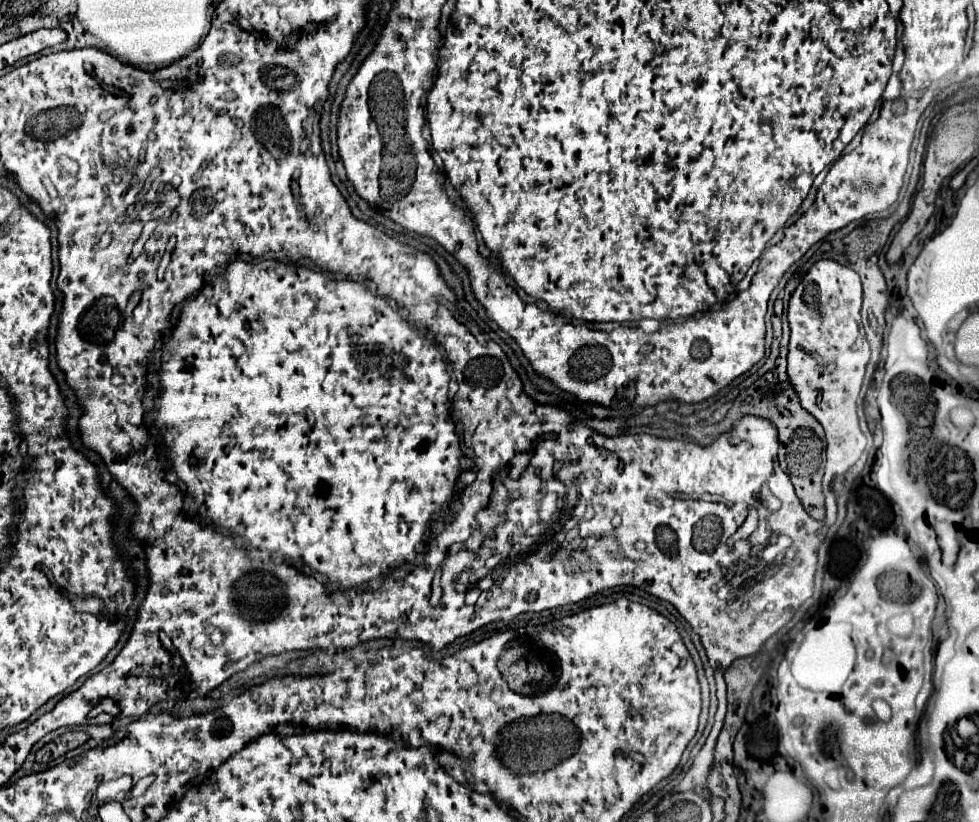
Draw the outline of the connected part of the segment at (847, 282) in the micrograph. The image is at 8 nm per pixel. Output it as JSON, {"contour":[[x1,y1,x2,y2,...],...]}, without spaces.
{"contour":[[818,260,800,280,788,306,790,352,787,356,787,374,794,384,794,390,800,396,802,408,806,408,824,426,826,458,844,458,844,452,846,458,860,458,866,446,866,436,862,434,856,416,856,398,862,386,866,364,870,360,870,346,860,328,862,326,860,304,862,304,860,276,850,266,840,264,836,260]]}

